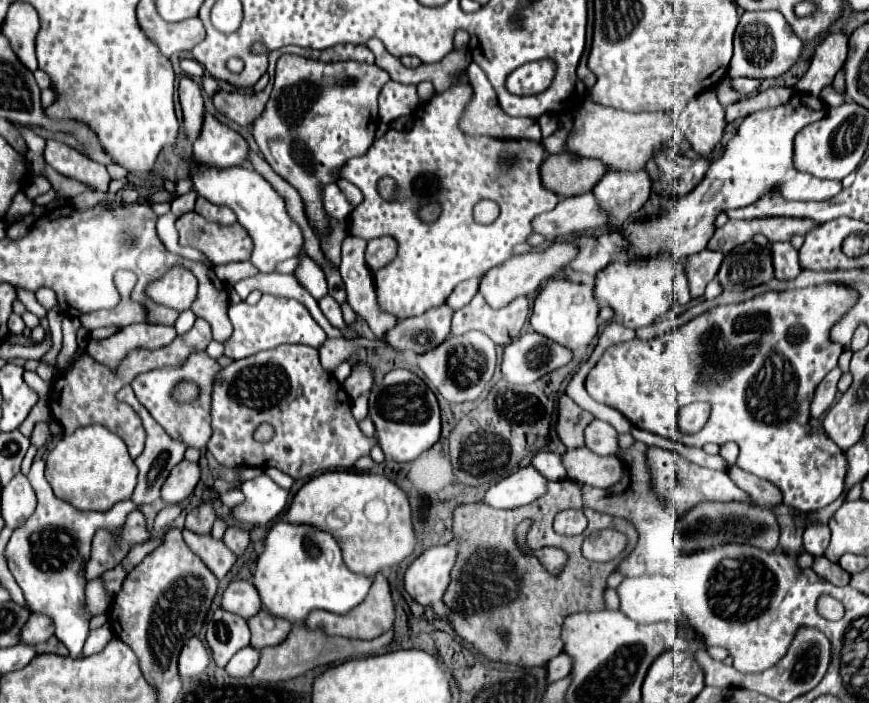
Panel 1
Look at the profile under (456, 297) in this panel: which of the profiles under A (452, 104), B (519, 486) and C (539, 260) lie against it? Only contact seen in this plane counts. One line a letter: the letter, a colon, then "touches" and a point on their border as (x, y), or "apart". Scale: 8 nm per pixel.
A: touches (459, 283)
B: apart
C: touches (479, 283)

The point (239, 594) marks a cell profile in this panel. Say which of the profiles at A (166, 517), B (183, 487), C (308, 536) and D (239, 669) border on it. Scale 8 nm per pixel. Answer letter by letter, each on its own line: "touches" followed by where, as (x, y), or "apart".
A: apart
B: apart
C: touches (256, 591)
D: apart

